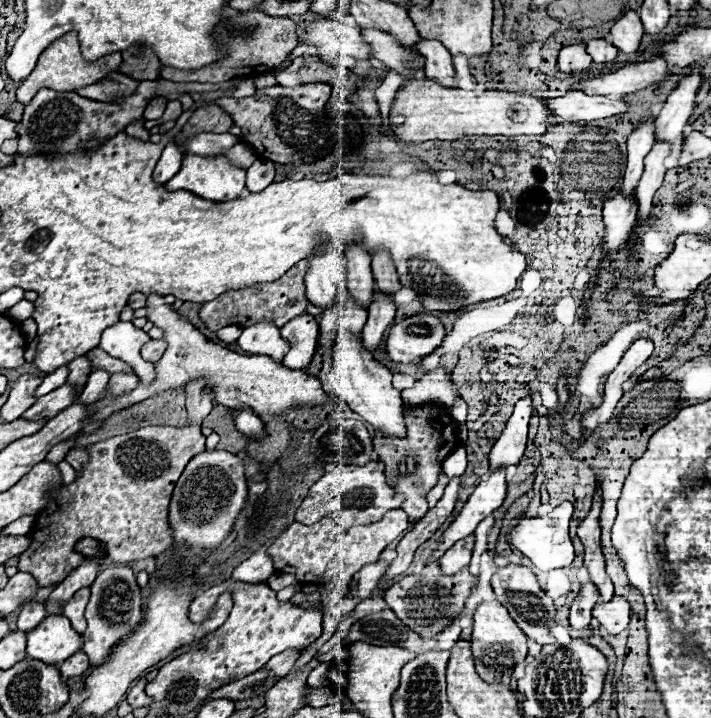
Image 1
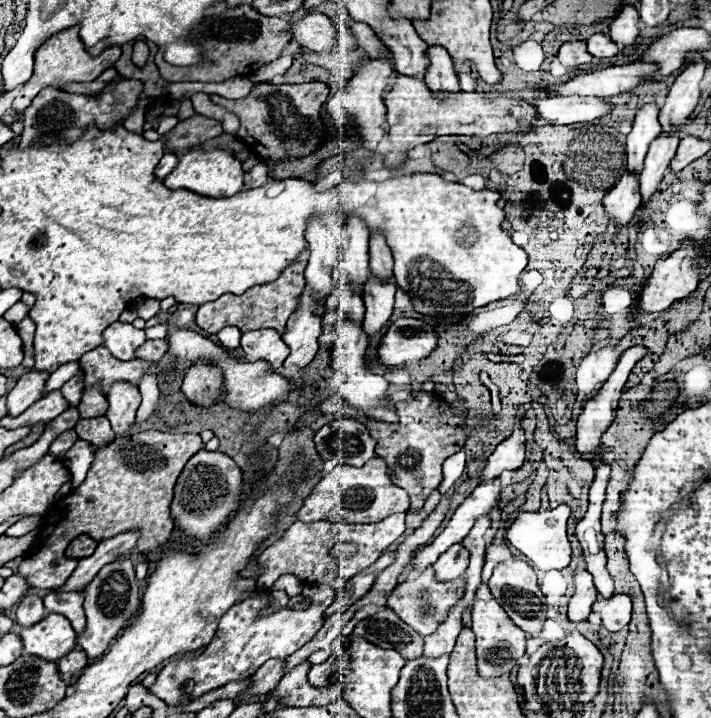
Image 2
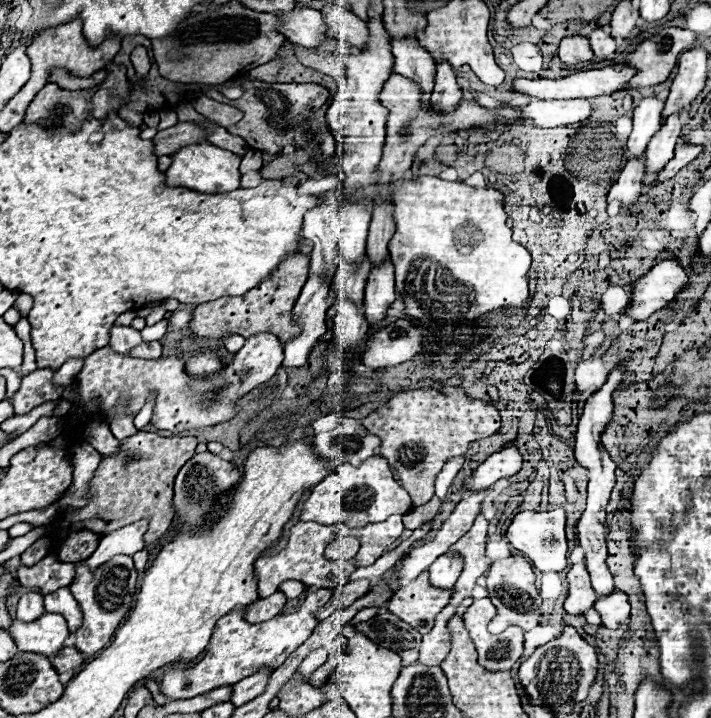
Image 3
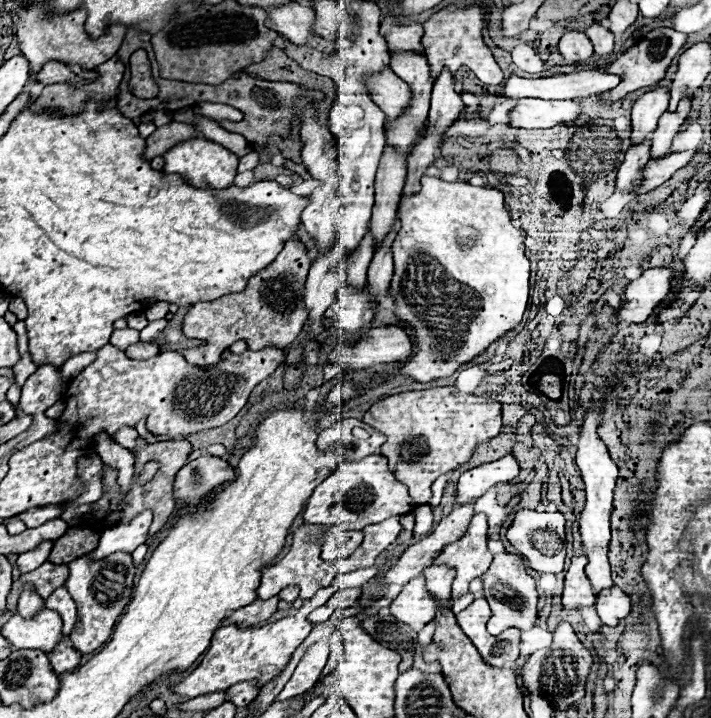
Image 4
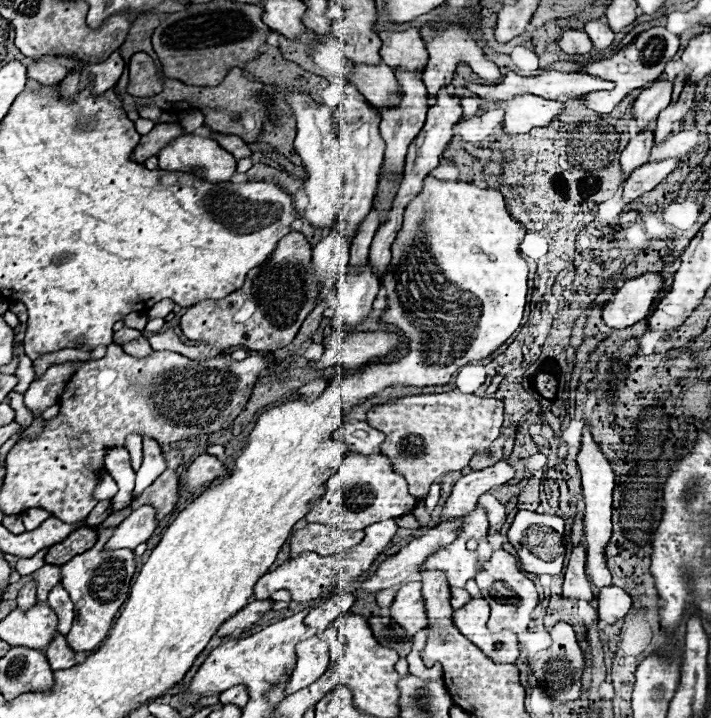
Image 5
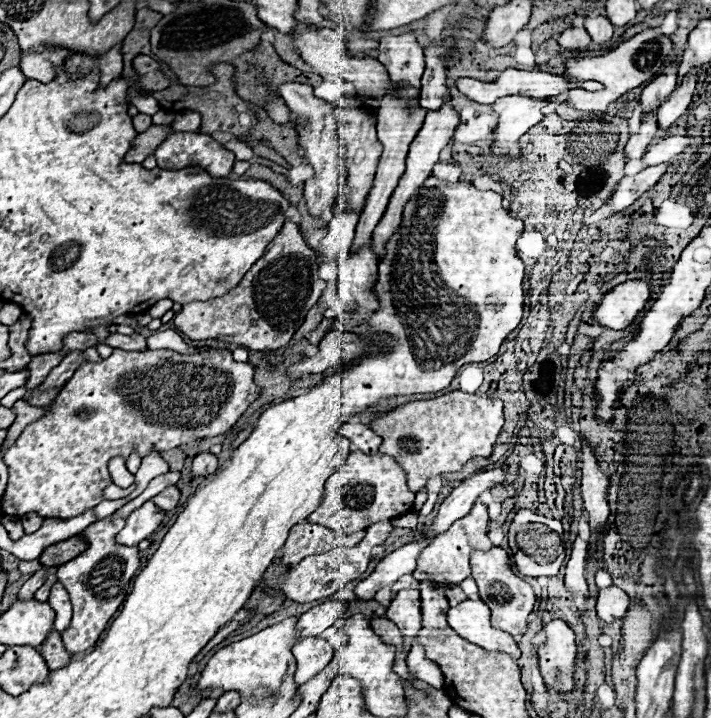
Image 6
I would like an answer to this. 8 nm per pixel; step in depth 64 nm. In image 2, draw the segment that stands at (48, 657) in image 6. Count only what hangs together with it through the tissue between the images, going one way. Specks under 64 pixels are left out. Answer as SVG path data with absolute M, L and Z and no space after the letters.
M72 650L72 654L58 660L58 670L62 674L76 674L86 666L88 666L88 658L86 658L86 654L82 650Z

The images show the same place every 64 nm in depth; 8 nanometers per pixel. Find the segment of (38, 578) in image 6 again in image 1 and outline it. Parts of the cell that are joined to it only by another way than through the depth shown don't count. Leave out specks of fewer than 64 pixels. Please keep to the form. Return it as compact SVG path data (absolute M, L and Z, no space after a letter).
M36 600L26 602L26 604L22 606L20 614L18 614L18 630L22 630L22 632L34 630L44 618L46 618L44 604L38 604Z

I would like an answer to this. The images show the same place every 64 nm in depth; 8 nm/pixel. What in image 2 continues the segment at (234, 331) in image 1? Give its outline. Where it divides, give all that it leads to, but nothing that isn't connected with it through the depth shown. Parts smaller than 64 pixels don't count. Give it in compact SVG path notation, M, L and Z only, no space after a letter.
M226 326L226 328L222 328L216 336L218 336L220 344L222 344L226 350L234 350L234 348L240 346L240 336L242 336L242 332L240 332L236 326Z

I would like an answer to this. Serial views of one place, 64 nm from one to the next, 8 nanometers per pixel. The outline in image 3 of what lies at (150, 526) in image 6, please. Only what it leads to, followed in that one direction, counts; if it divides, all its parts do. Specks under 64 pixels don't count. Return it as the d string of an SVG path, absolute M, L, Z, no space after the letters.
M140 520L120 530L114 530L108 536L102 536L100 546L88 560L84 560L84 566L88 570L96 570L98 566L102 566L104 562L108 562L118 554L126 554L126 556L136 554L138 550L144 548L144 540L142 540L144 532L146 532L146 520Z

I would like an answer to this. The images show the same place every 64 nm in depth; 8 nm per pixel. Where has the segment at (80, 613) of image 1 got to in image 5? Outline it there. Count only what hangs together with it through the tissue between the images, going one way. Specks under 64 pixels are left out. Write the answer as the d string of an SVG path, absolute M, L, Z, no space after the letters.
M62 584L54 586L54 590L50 592L46 602L58 614L58 632L66 636L70 632L72 622L74 622L74 606L68 598L68 592L62 588Z

